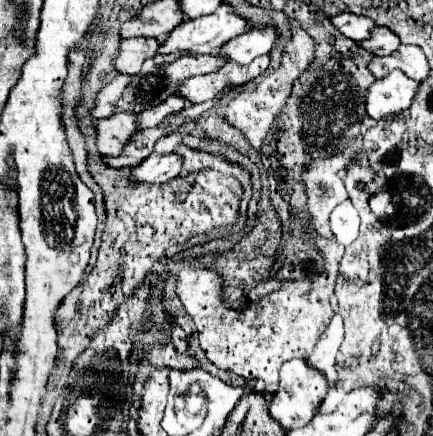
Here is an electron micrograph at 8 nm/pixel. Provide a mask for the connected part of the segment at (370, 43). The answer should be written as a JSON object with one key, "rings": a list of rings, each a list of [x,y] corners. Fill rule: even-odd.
{"rings":[[[375,27],[375,31],[371,31],[371,39],[363,39],[357,45],[365,51],[371,51],[373,55],[383,57],[391,55],[399,47],[399,39],[387,27]]]}

